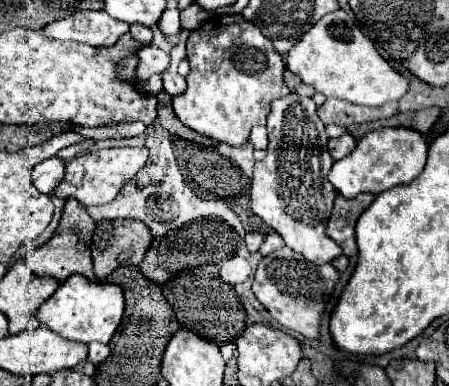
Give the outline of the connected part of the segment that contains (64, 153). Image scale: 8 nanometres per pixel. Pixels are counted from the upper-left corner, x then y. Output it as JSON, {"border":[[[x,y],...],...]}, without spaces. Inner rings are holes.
{"border":[[[90,139],[90,141],[84,141],[84,143],[78,143],[78,145],[70,145],[70,147],[66,147],[66,149],[60,149],[58,153],[56,153],[56,157],[58,159],[64,159],[64,161],[70,161],[70,159],[74,159],[82,149],[88,149],[88,147],[92,147],[94,145],[94,141]]]}

